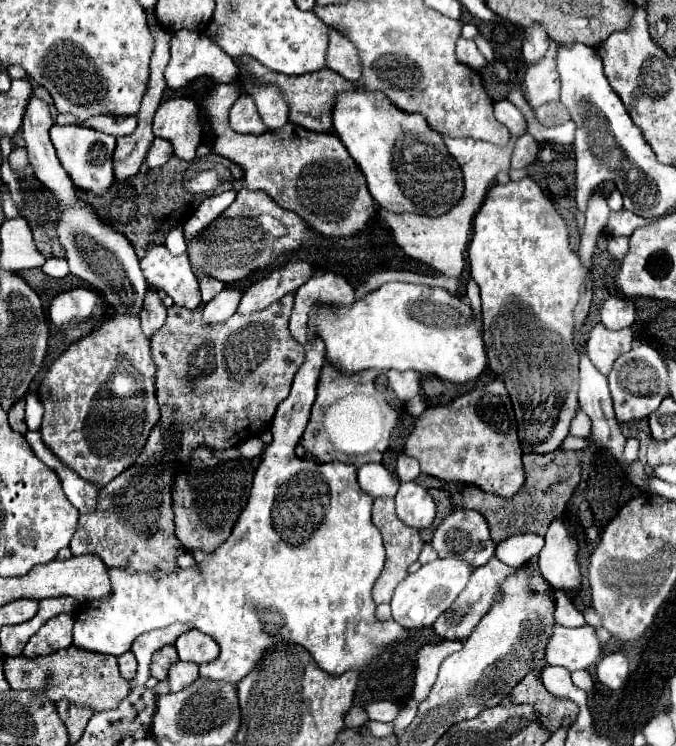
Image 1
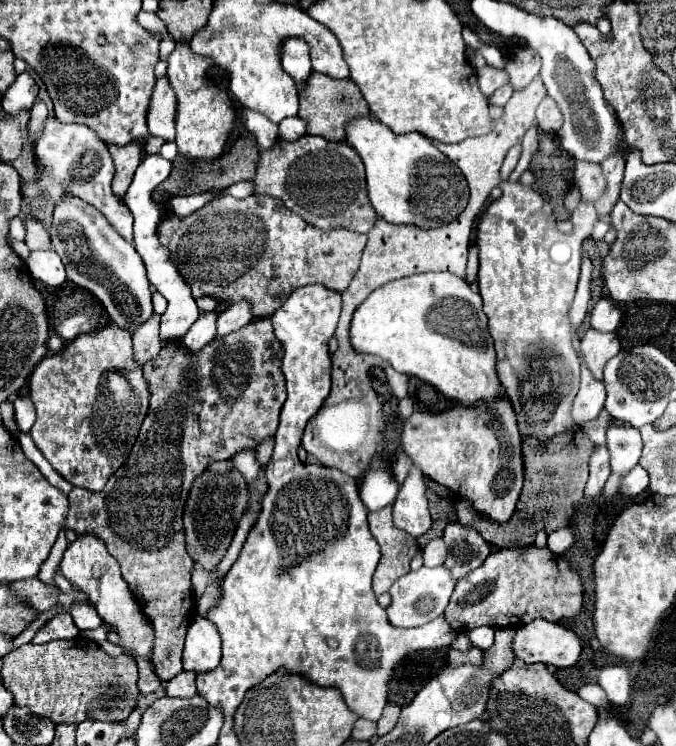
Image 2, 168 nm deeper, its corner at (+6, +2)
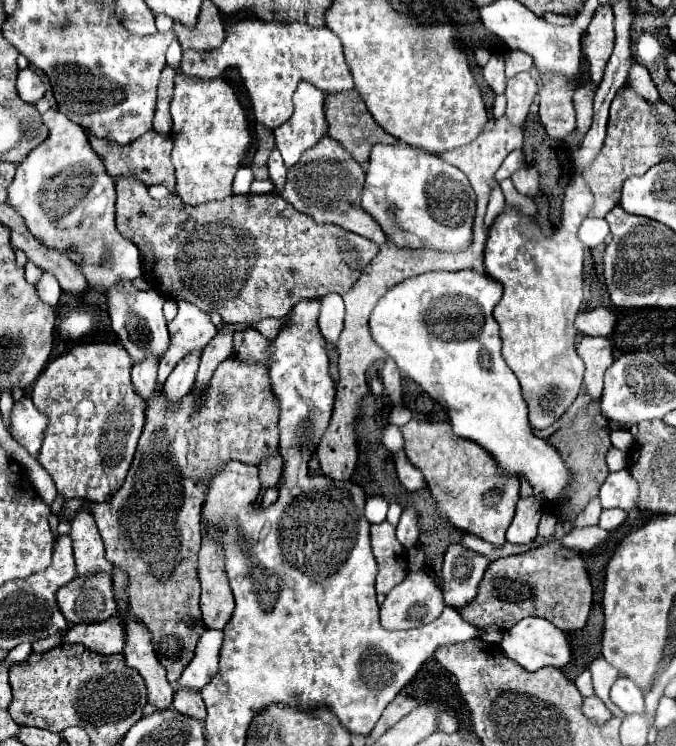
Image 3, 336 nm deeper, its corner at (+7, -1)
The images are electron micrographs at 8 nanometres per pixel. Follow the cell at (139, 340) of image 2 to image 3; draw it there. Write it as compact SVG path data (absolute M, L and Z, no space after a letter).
M144 359L144 361L140 361L140 363L136 363L132 367L134 391L144 401L150 401L150 397L154 395L154 389L156 389L156 369L158 369L158 361L154 361L154 359Z

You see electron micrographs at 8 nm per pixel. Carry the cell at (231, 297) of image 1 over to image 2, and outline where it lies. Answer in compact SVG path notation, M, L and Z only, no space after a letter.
M209 310L209 312L201 312L201 316L197 318L197 322L189 328L189 332L183 336L185 346L195 352L199 348L203 348L205 344L209 344L215 334L217 334L217 312Z

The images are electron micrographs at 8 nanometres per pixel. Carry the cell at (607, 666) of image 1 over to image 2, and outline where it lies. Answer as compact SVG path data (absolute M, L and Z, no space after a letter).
M613 664L613 666L603 666L599 670L599 678L597 678L599 686L607 692L609 702L623 706L629 700L631 694L631 680L629 674L623 666Z

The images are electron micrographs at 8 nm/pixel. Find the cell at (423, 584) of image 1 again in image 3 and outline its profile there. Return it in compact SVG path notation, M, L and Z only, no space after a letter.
M410 571L406 579L400 585L396 585L380 605L380 623L388 631L414 629L434 621L442 613L442 609L444 609L442 591L434 585L434 581L424 571Z

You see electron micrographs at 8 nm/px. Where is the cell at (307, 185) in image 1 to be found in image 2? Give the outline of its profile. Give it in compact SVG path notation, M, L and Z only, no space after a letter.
M305 134L305 136L297 138L297 142L285 142L285 138L279 138L269 150L261 150L261 146L257 146L257 150L259 150L259 162L257 162L257 170L255 170L255 176L253 176L253 188L255 188L253 192L255 192L255 194L267 194L267 196L279 198L291 212L299 214L307 224L317 226L317 228L321 228L321 230L349 230L349 232L357 232L357 234L367 234L367 232L373 228L373 224L375 224L375 220L377 220L377 214L375 214L373 206L369 206L363 162L361 162L359 154L357 154L347 142L329 142L329 140L321 138L321 136L307 136L307 134Z

